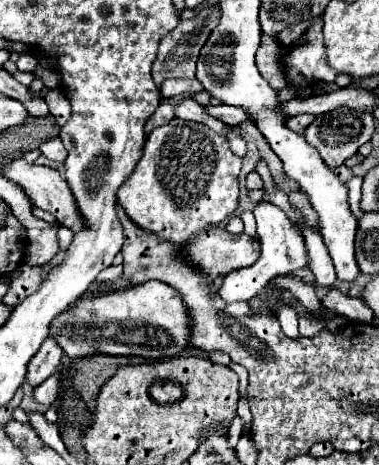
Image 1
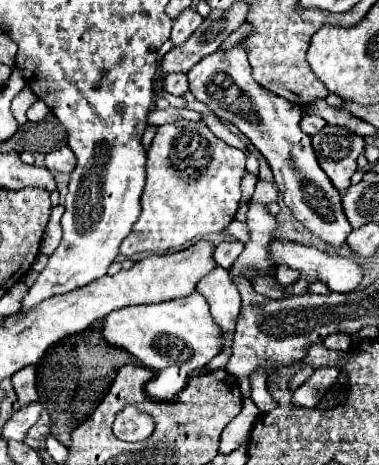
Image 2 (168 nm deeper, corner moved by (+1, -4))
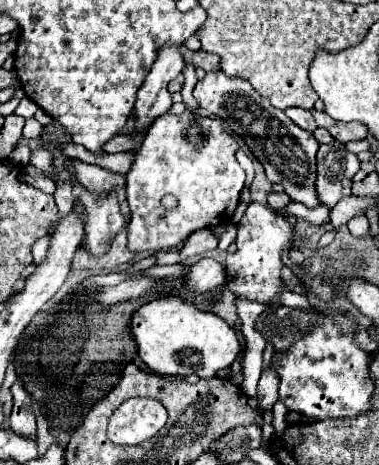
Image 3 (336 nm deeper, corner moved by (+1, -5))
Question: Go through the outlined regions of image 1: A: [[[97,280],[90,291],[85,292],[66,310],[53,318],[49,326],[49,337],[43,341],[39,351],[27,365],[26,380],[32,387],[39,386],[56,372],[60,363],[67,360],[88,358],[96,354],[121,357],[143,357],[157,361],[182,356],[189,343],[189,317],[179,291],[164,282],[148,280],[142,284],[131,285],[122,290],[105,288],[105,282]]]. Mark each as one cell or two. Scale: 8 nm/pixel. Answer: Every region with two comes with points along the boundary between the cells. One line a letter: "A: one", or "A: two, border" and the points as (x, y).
A: two, border (49, 337), (62, 349), (65, 357)

